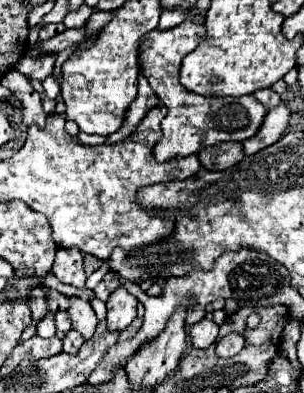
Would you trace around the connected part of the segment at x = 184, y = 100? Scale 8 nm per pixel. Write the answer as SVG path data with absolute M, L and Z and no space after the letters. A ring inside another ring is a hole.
M184 21L172 29L160 31L154 29L146 33L138 47L138 63L140 73L148 79L154 93L160 97L160 101L166 105L168 113L162 119L162 139L154 145L154 157L156 161L168 161L174 157L186 157L192 153L198 153L206 145L226 143L226 141L246 141L254 137L266 117L266 107L254 99L254 95L244 95L242 99L214 99L214 97L202 97L196 93L186 91L178 81L180 61L186 57L188 51L196 49L200 39L204 35L204 27L196 21Z

